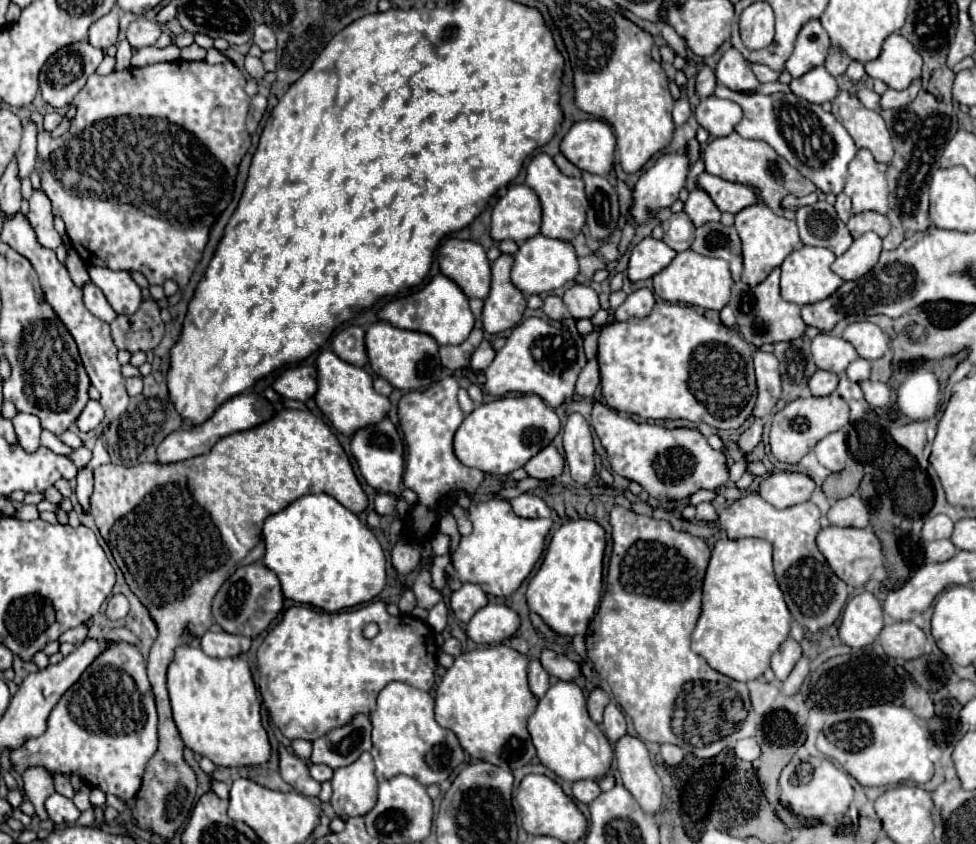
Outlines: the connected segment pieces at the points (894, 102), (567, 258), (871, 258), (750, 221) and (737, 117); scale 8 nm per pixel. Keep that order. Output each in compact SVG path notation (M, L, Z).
M919 79L913 81L907 89L903 91L893 91L893 89L887 89L883 95L881 95L881 109L897 109L897 107L903 107L907 103L911 103L917 93L919 93Z
M535 235L527 241L523 241L513 255L513 269L511 269L511 281L523 295L539 295L539 293L551 293L565 283L573 281L579 273L577 255L573 251L573 245L567 241L551 239L545 235Z
M865 233L859 239L855 239L853 245L833 261L831 271L837 273L843 281L861 279L877 263L879 253L881 237L877 233Z
M755 203L755 205L749 205L743 211L739 211L735 215L735 229L737 229L737 233L741 237L741 243L743 243L743 267L745 269L743 269L741 279L751 287L765 281L765 277L775 267L779 267L791 251L803 247L803 241L799 237L795 221L789 221L789 219L773 213L763 203Z
M715 95L701 99L695 109L695 117L703 129L707 129L713 137L725 137L735 131L735 125L741 121L741 109L737 103L719 99Z

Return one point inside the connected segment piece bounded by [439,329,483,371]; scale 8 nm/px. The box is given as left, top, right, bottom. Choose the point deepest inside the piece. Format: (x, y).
(453, 357)

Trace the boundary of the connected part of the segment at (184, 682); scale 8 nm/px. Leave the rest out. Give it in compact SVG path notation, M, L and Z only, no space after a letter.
M177 647L167 669L167 689L185 747L211 759L217 767L261 765L269 761L271 747L261 725L259 701L247 661L241 657L213 659L199 647Z

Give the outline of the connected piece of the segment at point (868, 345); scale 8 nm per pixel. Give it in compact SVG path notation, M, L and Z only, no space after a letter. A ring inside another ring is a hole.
M871 321L851 323L845 329L843 339L849 341L857 349L859 357L863 357L867 361L883 357L889 349L889 337Z

